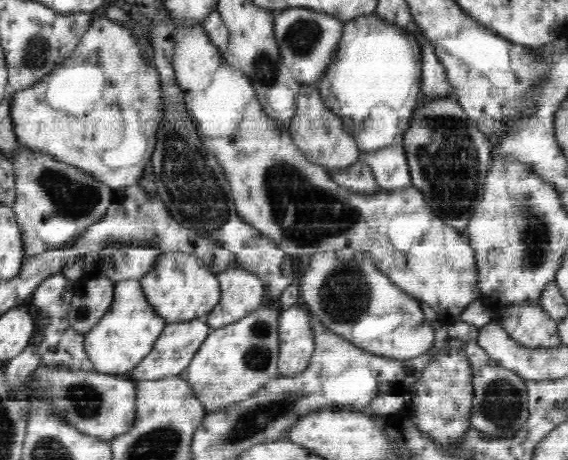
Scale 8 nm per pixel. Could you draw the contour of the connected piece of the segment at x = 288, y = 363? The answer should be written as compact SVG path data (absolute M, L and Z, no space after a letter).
M299 302L283 310L278 320L279 376L299 375L314 352L314 333L310 325L311 312Z

